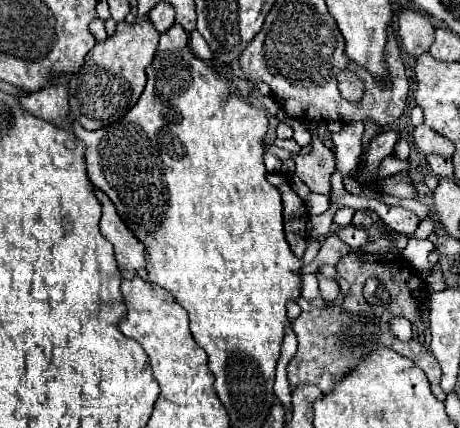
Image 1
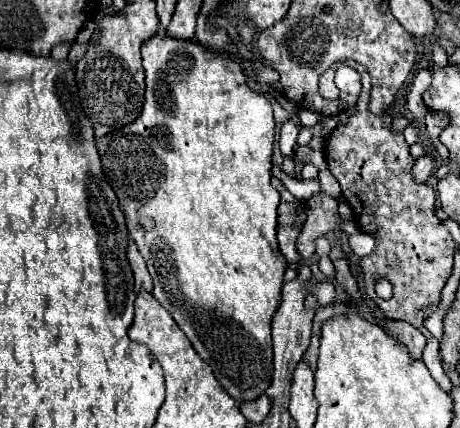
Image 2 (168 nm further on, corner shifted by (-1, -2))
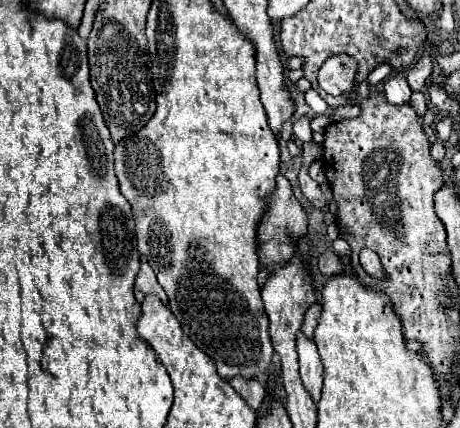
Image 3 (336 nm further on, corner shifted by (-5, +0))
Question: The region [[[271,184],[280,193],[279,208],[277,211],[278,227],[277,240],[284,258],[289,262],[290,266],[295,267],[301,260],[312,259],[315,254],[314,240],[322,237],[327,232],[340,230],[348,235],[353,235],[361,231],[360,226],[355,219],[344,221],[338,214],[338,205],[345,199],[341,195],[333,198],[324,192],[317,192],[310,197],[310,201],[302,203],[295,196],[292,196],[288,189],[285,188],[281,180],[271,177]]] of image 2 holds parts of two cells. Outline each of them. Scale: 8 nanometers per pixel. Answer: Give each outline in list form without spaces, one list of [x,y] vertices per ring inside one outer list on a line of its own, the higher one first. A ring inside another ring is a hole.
[[[271,177],[271,184],[280,193],[280,202],[277,211],[278,245],[290,266],[295,267],[298,262],[303,260],[297,249],[297,240],[304,222],[306,222],[306,206],[301,200],[292,196],[278,178]]]
[[[317,192],[305,203],[307,218],[297,240],[297,249],[305,261],[315,254],[314,240],[327,232],[340,230],[348,235],[361,231],[355,219],[344,221],[338,214],[338,205],[345,199],[341,195],[333,198],[324,192]]]

